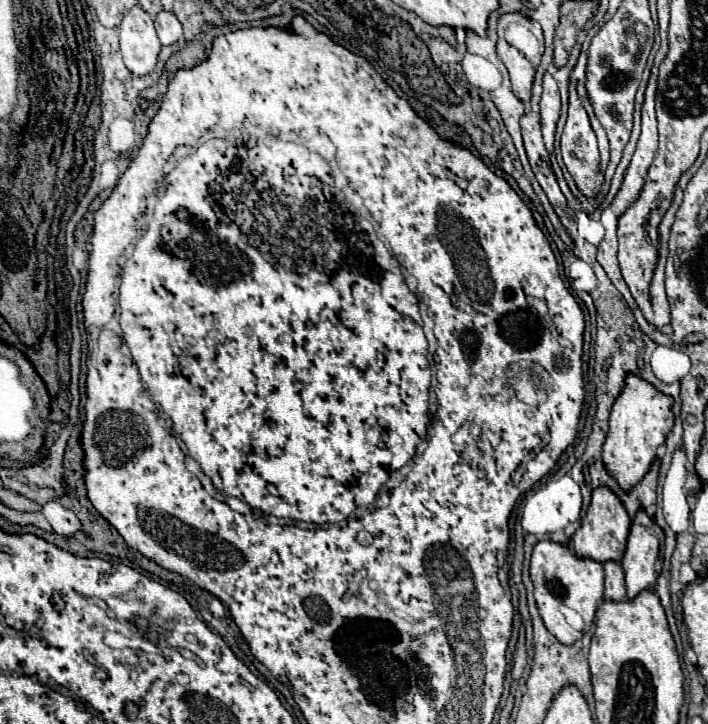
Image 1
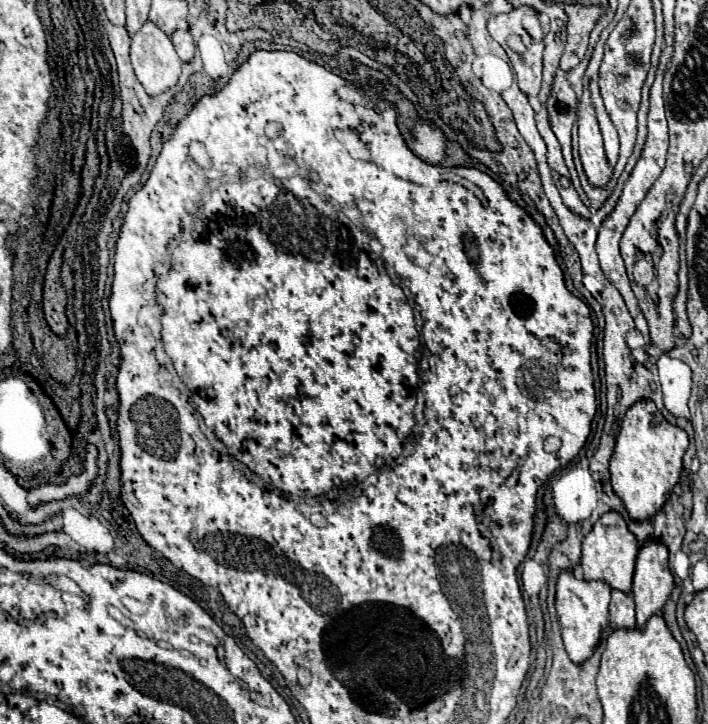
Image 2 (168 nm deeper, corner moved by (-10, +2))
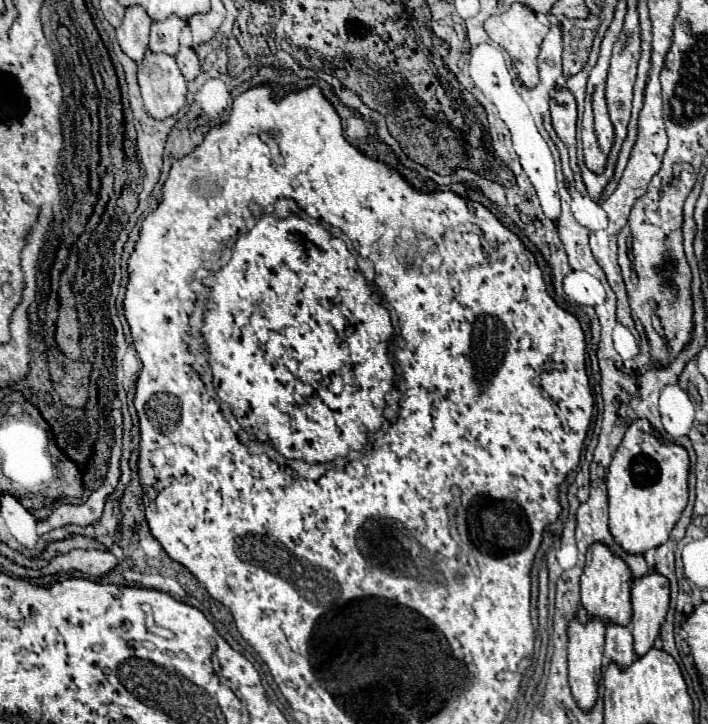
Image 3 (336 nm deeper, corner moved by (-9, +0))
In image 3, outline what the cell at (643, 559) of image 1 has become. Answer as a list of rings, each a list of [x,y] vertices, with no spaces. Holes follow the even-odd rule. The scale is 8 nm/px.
[[[647,572],[635,578],[631,588],[631,604],[635,654],[641,656],[653,646],[665,620],[669,608],[669,580],[659,572]]]

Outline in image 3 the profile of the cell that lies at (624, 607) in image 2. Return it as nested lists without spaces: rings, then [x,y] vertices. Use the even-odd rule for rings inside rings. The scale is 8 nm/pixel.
[[[615,622],[607,624],[605,636],[605,658],[619,662],[621,666],[629,666],[635,660],[633,636],[629,626],[621,626]]]

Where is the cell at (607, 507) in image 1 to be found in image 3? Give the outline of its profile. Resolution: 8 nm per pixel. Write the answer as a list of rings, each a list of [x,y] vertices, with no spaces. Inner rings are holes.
[[[593,542],[587,550],[587,562],[581,574],[581,604],[587,614],[599,616],[603,622],[629,624],[631,620],[631,570],[627,562],[617,556],[607,544]]]

